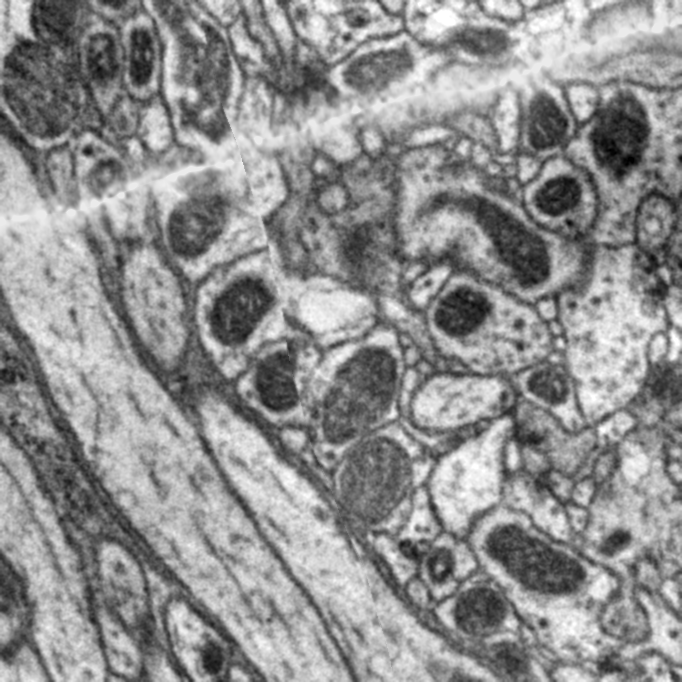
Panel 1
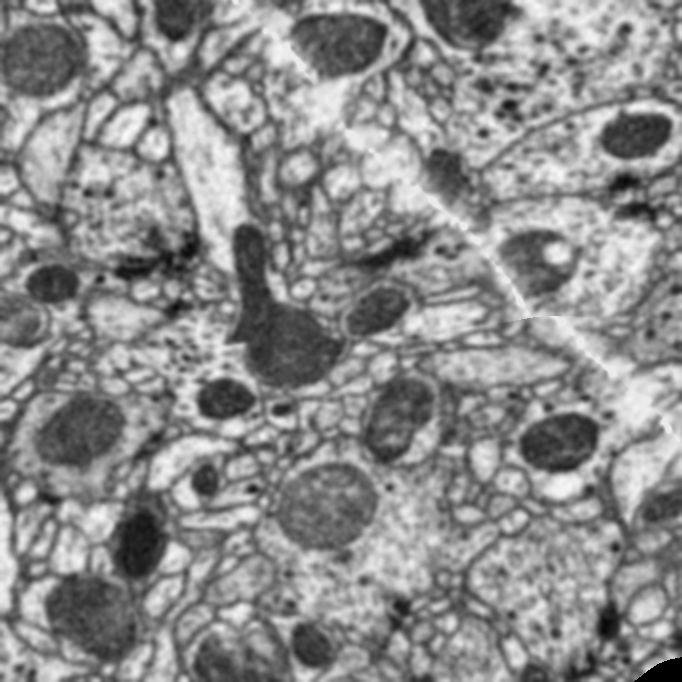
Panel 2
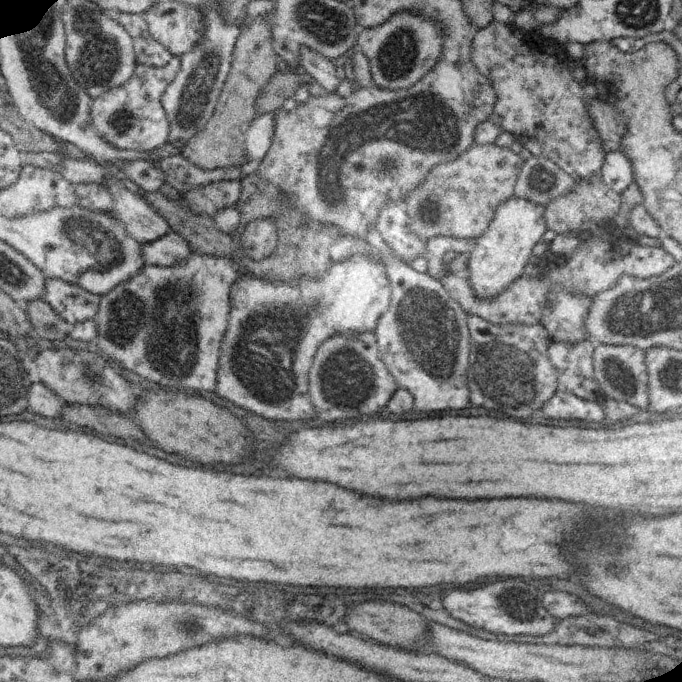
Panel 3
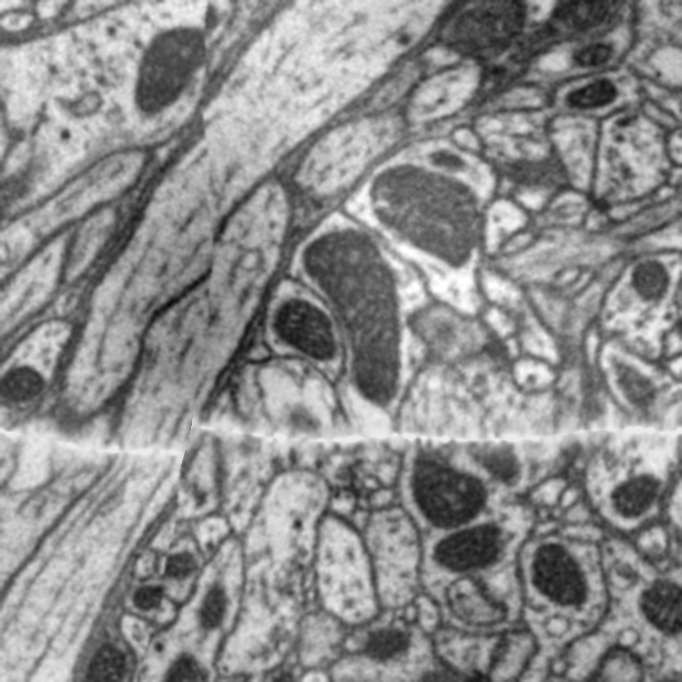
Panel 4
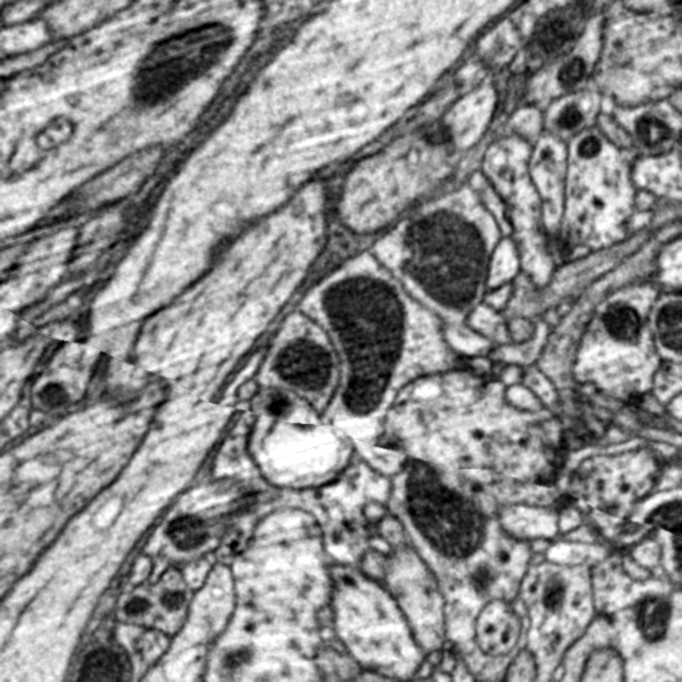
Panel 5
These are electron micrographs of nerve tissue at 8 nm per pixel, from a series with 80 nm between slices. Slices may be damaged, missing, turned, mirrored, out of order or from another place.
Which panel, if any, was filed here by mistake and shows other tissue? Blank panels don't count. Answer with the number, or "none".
2

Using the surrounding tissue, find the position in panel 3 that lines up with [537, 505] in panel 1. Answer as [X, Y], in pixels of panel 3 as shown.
[628, 264]

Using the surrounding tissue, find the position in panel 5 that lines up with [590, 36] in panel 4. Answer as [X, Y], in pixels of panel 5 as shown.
[557, 60]

